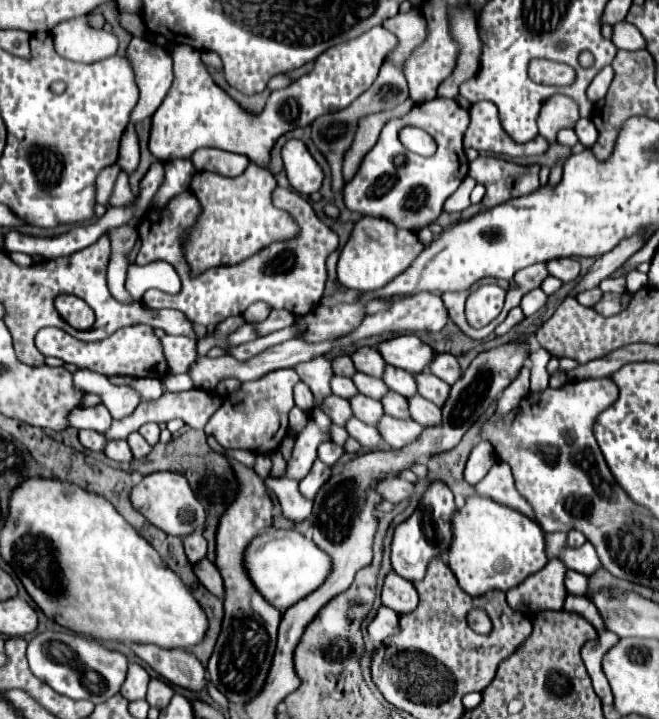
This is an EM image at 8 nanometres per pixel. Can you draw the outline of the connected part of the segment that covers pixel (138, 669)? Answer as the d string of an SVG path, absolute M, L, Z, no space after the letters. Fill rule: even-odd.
M129 664L129 672L127 672L127 678L121 686L121 694L129 700L129 702L135 702L135 700L143 700L145 694L147 694L147 684L149 684L149 674L145 672L143 666L139 664Z

